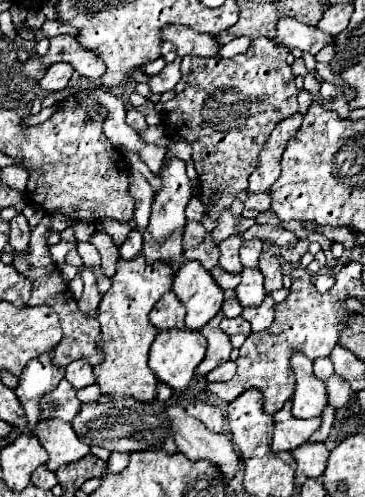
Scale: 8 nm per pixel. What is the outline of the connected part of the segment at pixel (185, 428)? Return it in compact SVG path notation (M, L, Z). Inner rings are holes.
M166 406L164 410L172 420L178 452L186 454L186 458L190 460L212 462L220 470L224 480L234 478L240 456L234 452L230 436L206 430L202 422L188 416L180 406Z

